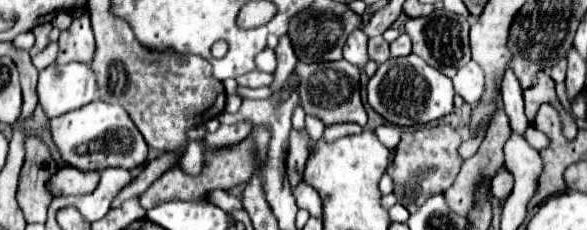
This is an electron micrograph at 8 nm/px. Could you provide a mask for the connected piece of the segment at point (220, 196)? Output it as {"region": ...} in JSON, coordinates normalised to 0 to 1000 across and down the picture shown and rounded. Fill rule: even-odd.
{"region":[[[363,826],[353,852],[361,891],[371,896],[388,930],[399,913],[414,909],[411,865],[383,830]]]}

